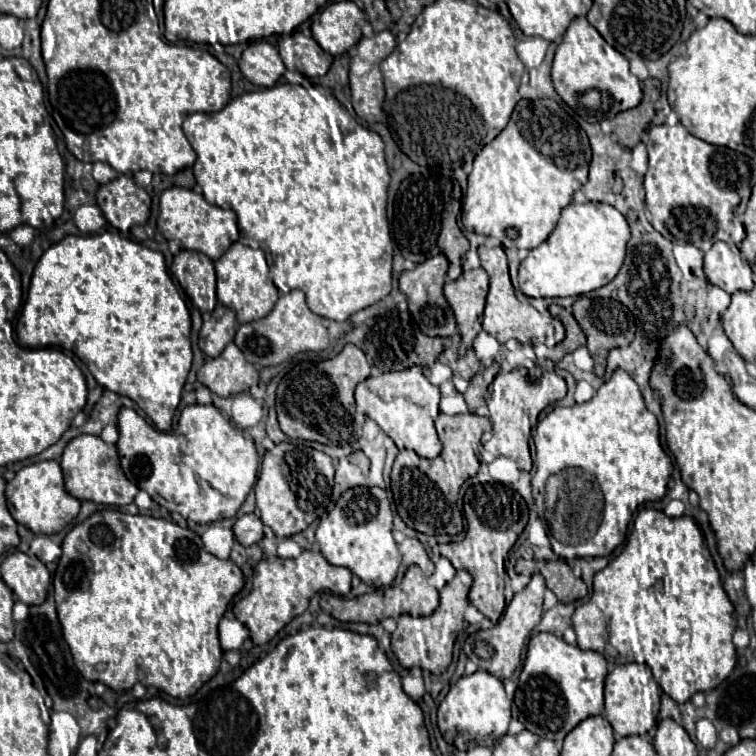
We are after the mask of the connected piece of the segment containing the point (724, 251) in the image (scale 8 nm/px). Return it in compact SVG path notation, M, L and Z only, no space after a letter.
M716 242L710 252L706 252L704 274L712 284L730 294L738 290L752 290L754 286L750 264L740 256L736 246L726 242Z

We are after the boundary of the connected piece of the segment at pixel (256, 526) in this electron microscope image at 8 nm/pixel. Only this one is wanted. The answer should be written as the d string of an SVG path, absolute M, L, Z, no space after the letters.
M244 514L236 520L234 528L232 528L236 540L242 544L242 546L252 546L256 542L262 540L264 536L264 524L262 520L256 516L256 514Z

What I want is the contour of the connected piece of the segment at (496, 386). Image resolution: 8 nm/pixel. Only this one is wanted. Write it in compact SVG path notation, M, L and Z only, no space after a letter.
M516 368L512 372L500 372L486 392L486 404L490 408L490 422L492 422L494 434L493 439L483 445L487 453L487 457L483 460L489 462L499 456L508 456L518 464L520 470L530 472L532 459L528 450L528 440L530 440L532 426L536 424L538 414L548 404L564 396L566 396L566 382L556 374L544 372L540 368L534 368L534 370Z

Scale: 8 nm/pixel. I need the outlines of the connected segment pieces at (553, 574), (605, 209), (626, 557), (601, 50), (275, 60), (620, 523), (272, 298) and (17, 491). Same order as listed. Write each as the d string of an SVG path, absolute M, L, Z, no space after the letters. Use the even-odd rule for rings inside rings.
M564 560L546 562L542 574L546 578L546 586L556 594L560 602L574 602L586 596L586 584L582 578L576 578L572 574L570 566Z
M572 202L562 210L548 240L532 248L526 260L520 262L518 288L532 298L579 297L602 288L618 274L629 240L628 222L614 206L602 202Z
M654 508L640 510L624 550L594 576L592 590L590 600L572 614L572 626L582 650L602 652L612 664L648 664L658 686L680 704L690 700L696 692L714 690L732 672L736 664L736 646L732 644L736 630L734 606L724 592L720 572L692 516L668 518Z
M574 18L556 50L554 64L552 64L552 82L560 98L576 110L586 122L600 122L602 118L614 118L618 112L636 108L642 100L642 88L640 80L630 74L628 60L614 50L594 26L586 18ZM588 90L600 90L602 102L598 110L586 108L580 104L580 96Z
M264 40L250 42L244 48L238 66L242 74L256 86L274 86L286 72L278 50Z
M616 370L612 378L598 388L592 400L574 404L570 408L554 408L550 414L546 414L538 422L534 444L536 474L532 478L532 494L544 502L542 512L544 520L550 526L552 550L564 560L610 556L614 548L624 542L636 508L642 502L660 500L666 494L666 484L672 474L672 462L660 446L658 420L644 406L644 398L636 382L624 370Z
M234 242L234 246L228 248L228 252L214 264L214 267L216 278L218 278L217 300L226 308L236 312L236 318L240 324L264 318L274 308L278 300L278 288L270 282L266 256L260 248L254 250L250 246Z
M54 460L24 466L6 484L6 504L12 518L36 534L56 534L66 528L80 512L80 500L64 490L62 468Z

